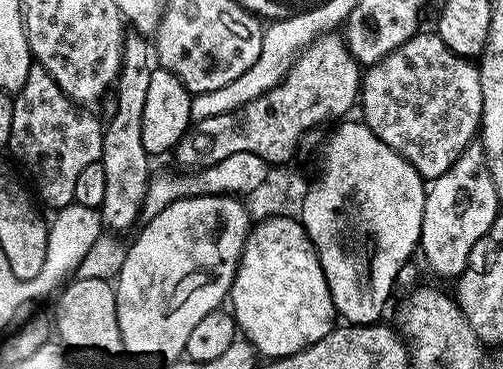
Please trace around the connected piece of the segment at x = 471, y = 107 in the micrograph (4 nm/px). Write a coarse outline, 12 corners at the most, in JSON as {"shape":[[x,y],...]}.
{"shape":[[416,33],[362,72],[361,119],[424,180],[476,138],[478,66]]}

